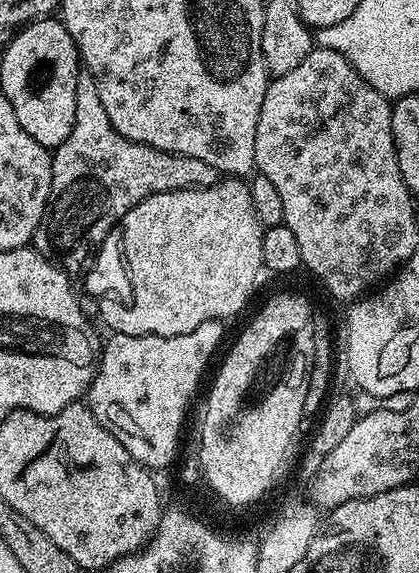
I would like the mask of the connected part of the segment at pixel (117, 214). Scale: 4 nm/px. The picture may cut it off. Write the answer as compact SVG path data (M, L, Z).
M81 74L78 78L78 90L74 94L74 126L70 130L70 138L54 149L51 158L52 189L46 210L38 222L36 233L32 235L31 247L41 252L47 260L59 264L69 274L83 273L106 234L113 231L123 221L125 214L147 196L187 188L208 188L218 180L216 169L199 158L163 152L118 134L118 130L114 130L110 124L110 118L106 118L106 109L102 106L102 98L98 98L98 86L94 78L87 74Z

